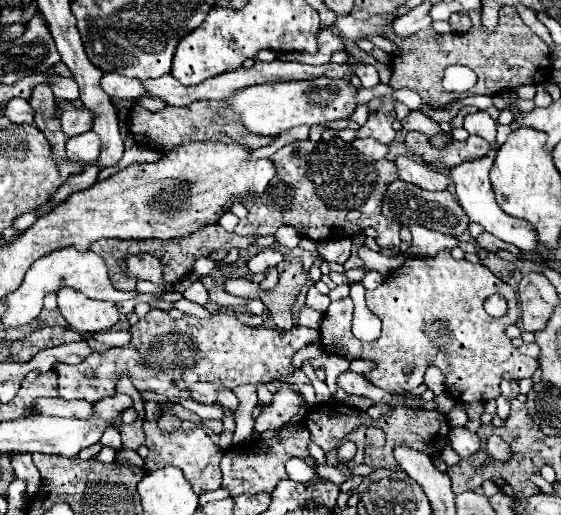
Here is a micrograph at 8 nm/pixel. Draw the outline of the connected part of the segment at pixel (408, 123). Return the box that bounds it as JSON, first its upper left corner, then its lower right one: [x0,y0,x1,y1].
[400,110,442,138]

